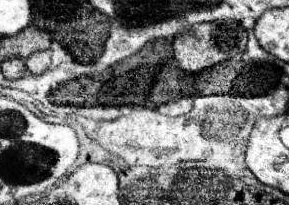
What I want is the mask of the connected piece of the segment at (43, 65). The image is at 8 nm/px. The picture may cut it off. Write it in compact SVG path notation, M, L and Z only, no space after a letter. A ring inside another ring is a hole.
M35 52L33 56L29 56L25 60L25 66L33 72L33 74L41 74L49 68L49 62L51 62L51 56L49 52Z

